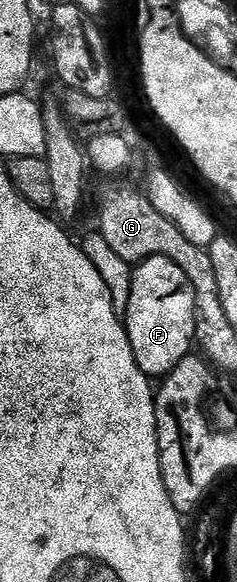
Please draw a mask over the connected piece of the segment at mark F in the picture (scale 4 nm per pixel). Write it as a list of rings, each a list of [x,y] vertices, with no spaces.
[[[147,257],[140,265],[133,269],[133,278],[131,279],[131,295],[127,299],[127,311],[123,314],[125,330],[131,339],[131,351],[135,351],[135,363],[139,363],[139,371],[146,373],[150,379],[164,379],[169,372],[172,371],[179,362],[185,357],[190,356],[191,350],[194,348],[195,338],[197,335],[197,304],[195,303],[195,291],[191,287],[191,283],[187,279],[185,272],[175,263],[171,263],[171,259],[166,257]]]

